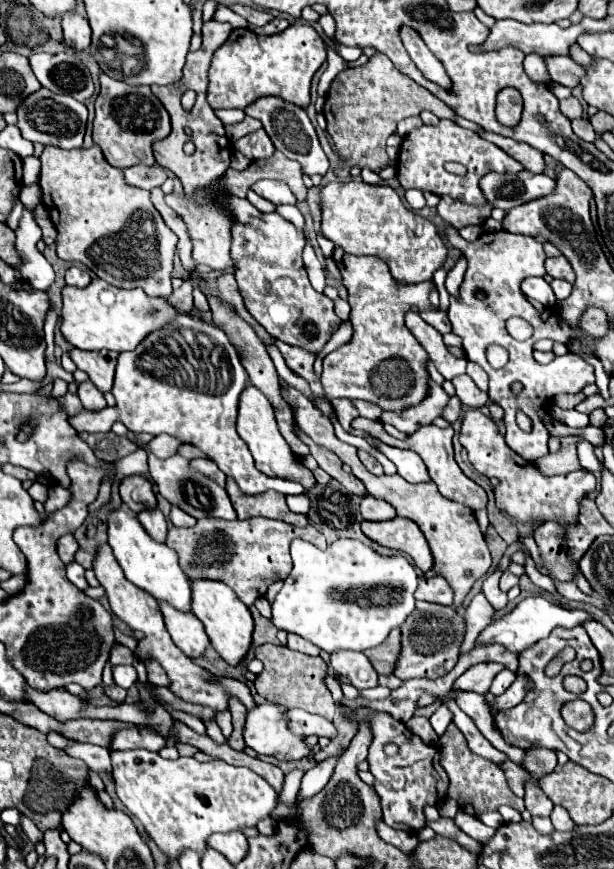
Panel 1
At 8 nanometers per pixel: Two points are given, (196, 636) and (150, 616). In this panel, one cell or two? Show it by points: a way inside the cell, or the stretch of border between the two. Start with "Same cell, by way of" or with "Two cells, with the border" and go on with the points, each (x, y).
Two cells, with the border (158, 601), (166, 629), (174, 645), (191, 658)

